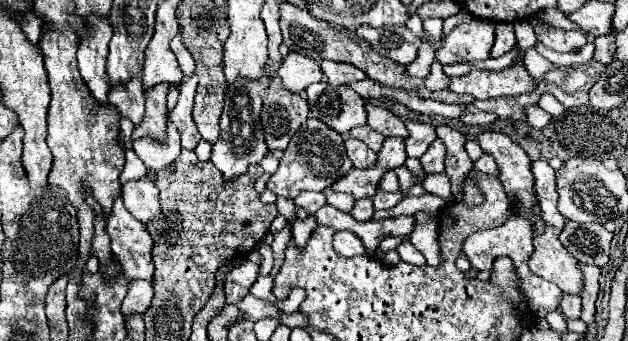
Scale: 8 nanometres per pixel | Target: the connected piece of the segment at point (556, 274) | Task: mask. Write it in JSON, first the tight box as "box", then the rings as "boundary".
{"box":[528,224,582,294],"boundary":[[[544,224],[544,232],[532,238],[534,254],[528,266],[536,276],[554,282],[562,292],[580,294],[582,274],[578,270],[578,260],[560,244],[558,234],[560,230]]]}

